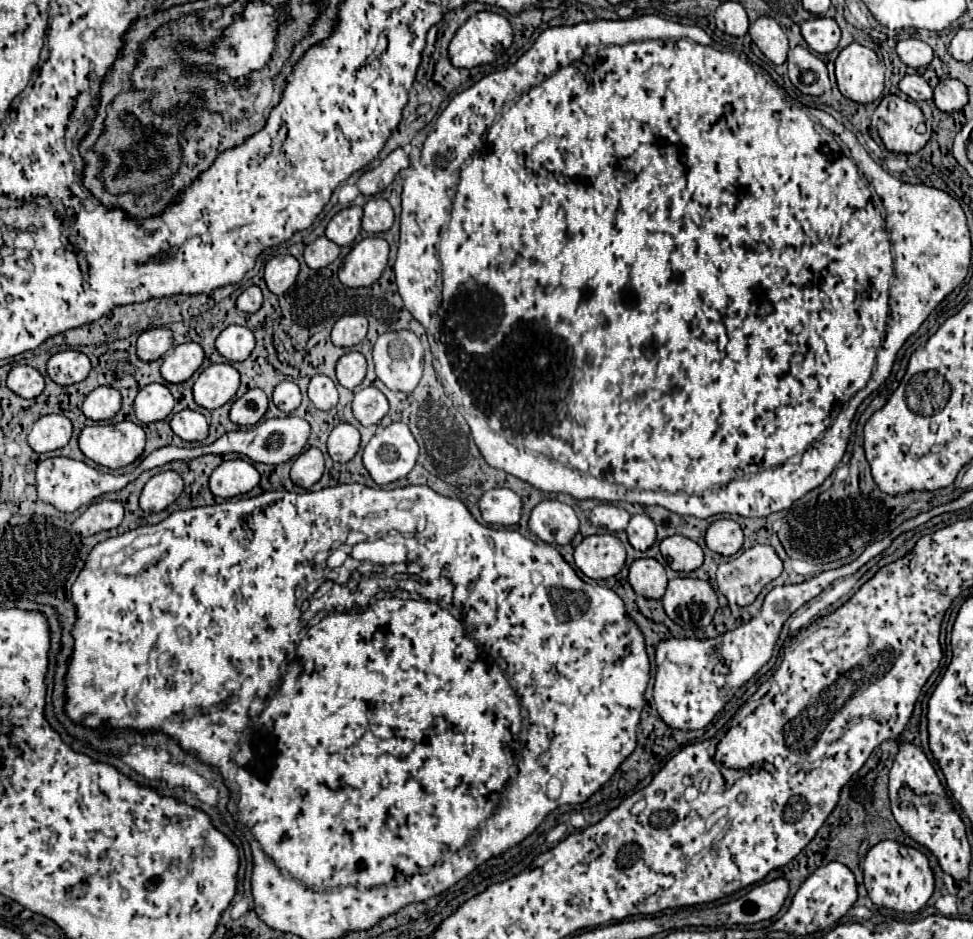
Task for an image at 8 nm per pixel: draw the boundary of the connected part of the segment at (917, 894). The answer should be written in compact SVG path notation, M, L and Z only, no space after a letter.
M881 840L867 852L873 860L873 904L897 912L917 912L933 894L933 872L929 860L915 848L903 846L895 840Z

